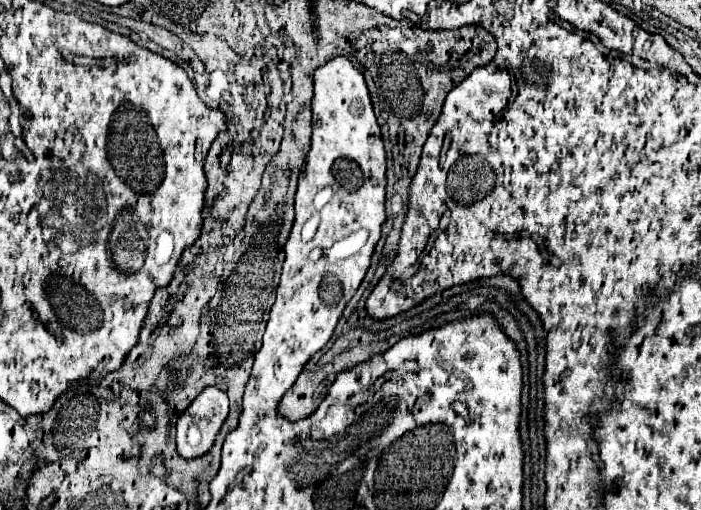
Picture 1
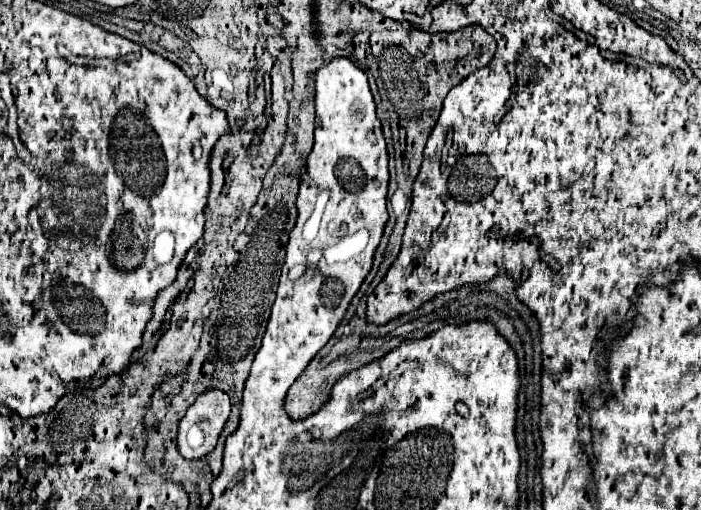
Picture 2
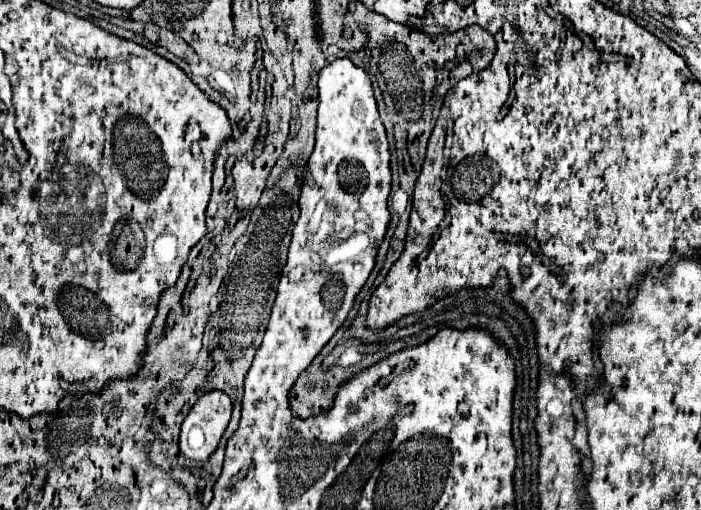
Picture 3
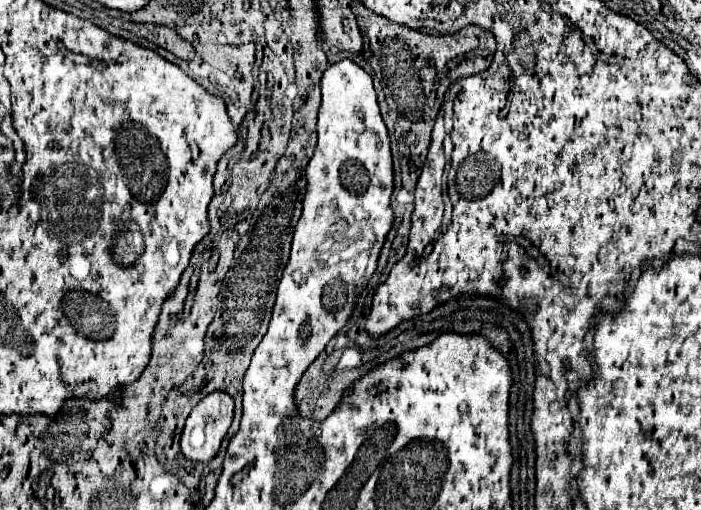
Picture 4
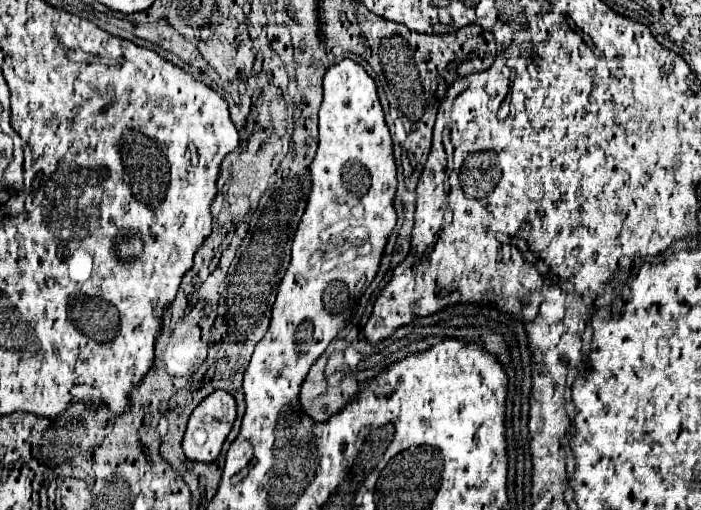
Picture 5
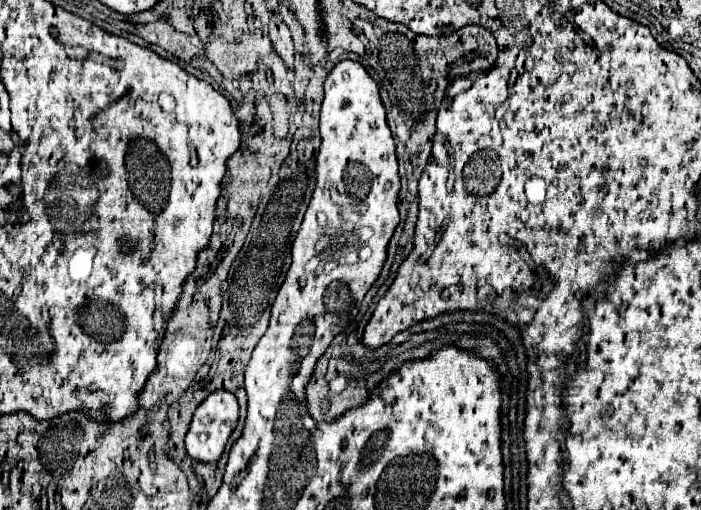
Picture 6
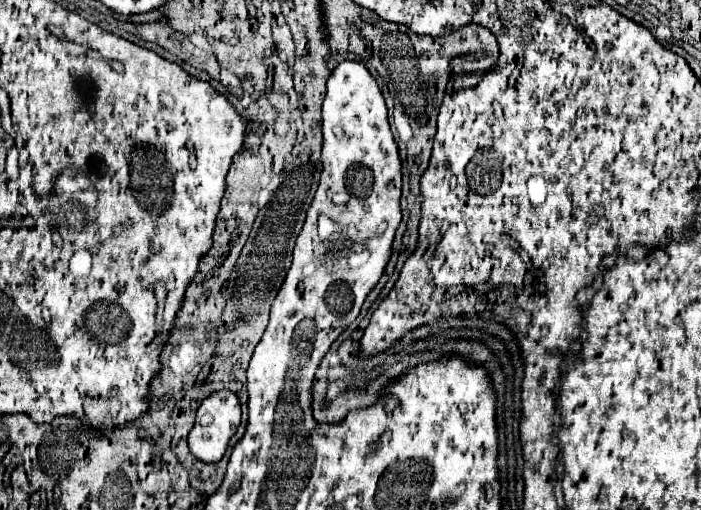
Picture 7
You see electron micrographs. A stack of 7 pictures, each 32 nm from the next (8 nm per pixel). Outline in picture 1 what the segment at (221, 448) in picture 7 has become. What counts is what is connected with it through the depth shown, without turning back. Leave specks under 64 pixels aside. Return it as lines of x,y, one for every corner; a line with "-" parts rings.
206,388
180,416
176,444
184,458
204,456
216,440
226,416
228,416
228,396
218,388

